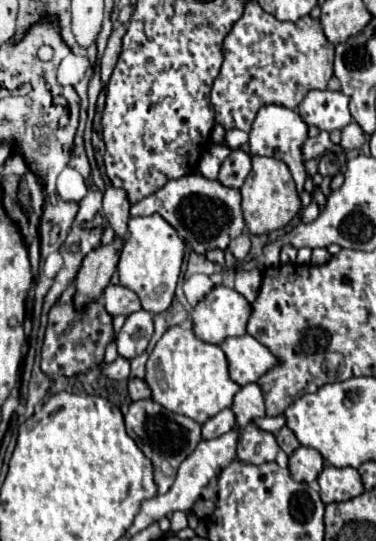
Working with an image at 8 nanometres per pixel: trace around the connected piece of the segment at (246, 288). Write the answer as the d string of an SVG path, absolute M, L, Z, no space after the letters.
M240 271L236 273L236 291L246 297L248 303L254 303L258 297L258 287L260 287L260 271Z

